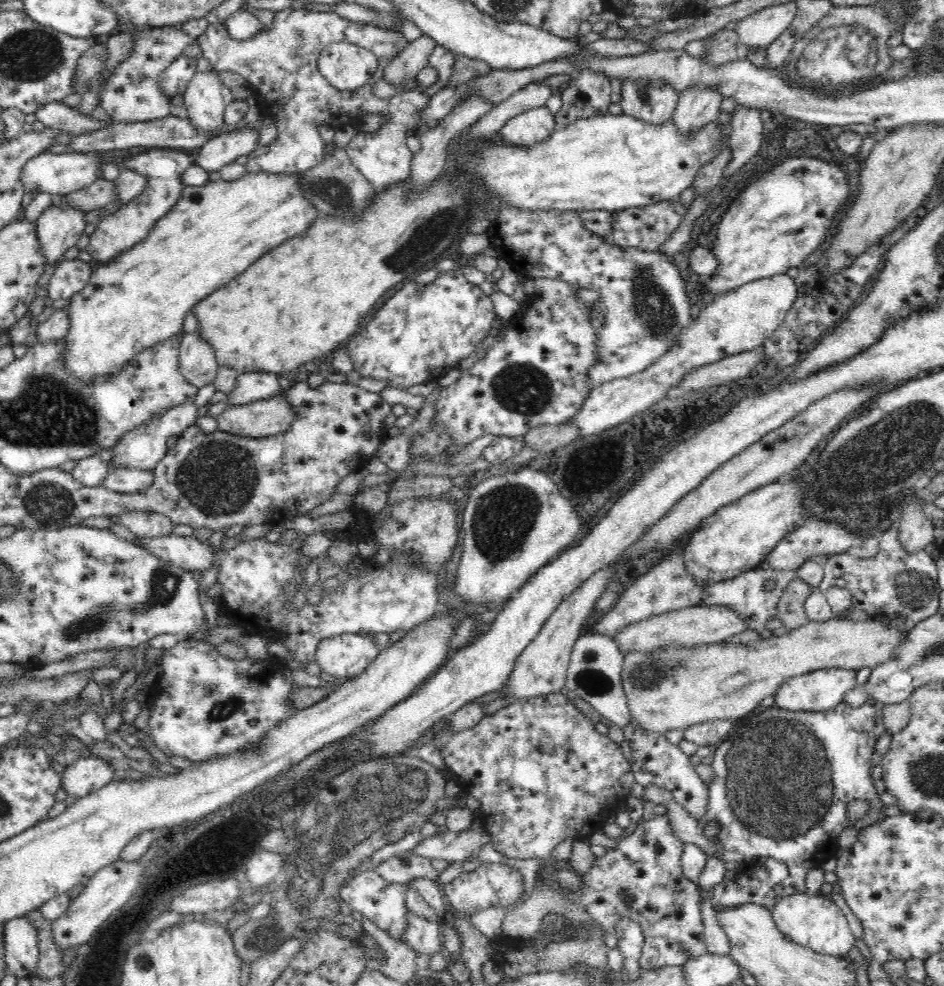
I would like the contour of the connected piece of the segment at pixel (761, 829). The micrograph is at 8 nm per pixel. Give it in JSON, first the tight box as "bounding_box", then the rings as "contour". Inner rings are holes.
{"bounding_box":[700,701,887,898],"contour":[[[842,701],[824,712],[788,712],[768,708],[760,716],[749,719],[749,715],[736,720],[736,730],[713,749],[711,766],[714,776],[706,782],[708,806],[700,823],[705,826],[714,820],[719,824],[720,832],[714,839],[719,849],[714,855],[724,859],[724,863],[736,861],[742,866],[756,858],[774,858],[784,862],[789,870],[788,876],[774,887],[778,898],[806,893],[806,874],[812,869],[822,868],[829,859],[836,857],[843,830],[855,825],[861,831],[887,817],[886,812],[882,812],[884,803],[880,801],[870,775],[872,752],[880,736],[887,732],[883,710],[876,710],[867,702],[852,707]],[[854,799],[866,800],[872,805],[872,810],[855,822],[847,815],[848,805]]]}

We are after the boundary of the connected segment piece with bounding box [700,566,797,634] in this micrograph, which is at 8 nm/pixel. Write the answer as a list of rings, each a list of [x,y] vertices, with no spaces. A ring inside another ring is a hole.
[[[758,566],[752,570],[744,571],[744,574],[741,576],[714,583],[712,586],[706,588],[700,605],[726,606],[728,609],[736,611],[736,614],[744,619],[744,623],[746,623],[752,631],[756,631],[756,633],[759,634],[766,629],[766,624],[768,624],[769,620],[777,618],[779,601],[786,588],[788,588],[788,584],[796,578],[796,570],[776,570],[772,567],[764,570],[764,568]],[[769,580],[776,582],[776,587],[772,591],[770,591],[769,586],[767,586]]]

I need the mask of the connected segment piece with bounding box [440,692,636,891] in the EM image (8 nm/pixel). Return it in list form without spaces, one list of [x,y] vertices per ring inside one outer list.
[[[560,692],[518,699],[492,716],[485,716],[473,728],[451,736],[440,752],[445,766],[463,790],[480,802],[478,815],[491,834],[491,846],[509,859],[544,860],[542,868],[552,868],[558,876],[557,884],[568,891],[579,889],[582,874],[568,866],[569,860],[553,864],[552,850],[566,838],[586,841],[597,830],[602,831],[605,823],[612,820],[615,808],[630,796],[636,784],[621,745],[608,735],[599,734],[572,700]]]

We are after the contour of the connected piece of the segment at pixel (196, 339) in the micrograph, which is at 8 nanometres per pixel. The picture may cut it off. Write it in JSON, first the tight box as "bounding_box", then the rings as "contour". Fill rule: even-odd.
{"bounding_box":[179,332,219,388],"contour":[[[182,332],[180,344],[179,371],[188,383],[196,388],[204,388],[216,379],[219,362],[214,349],[201,338],[199,332]]]}

